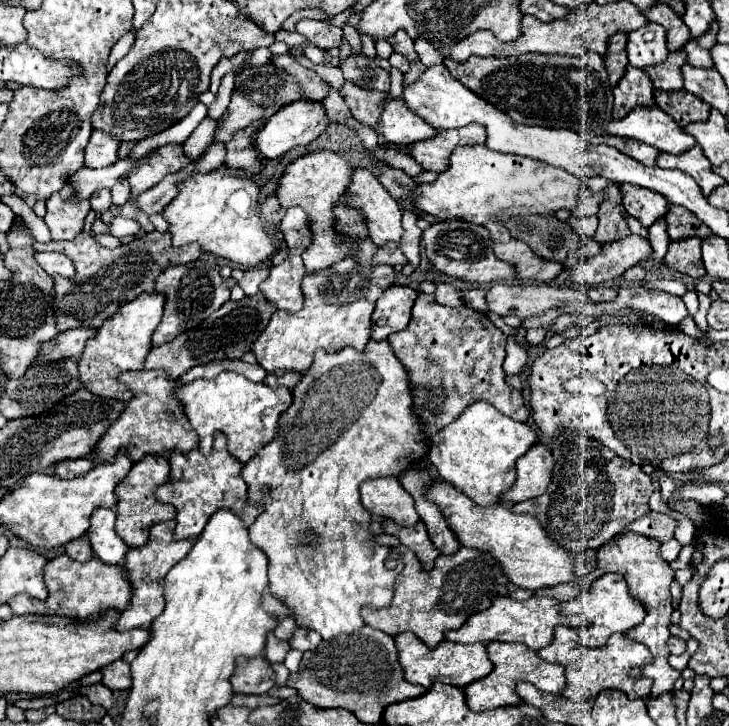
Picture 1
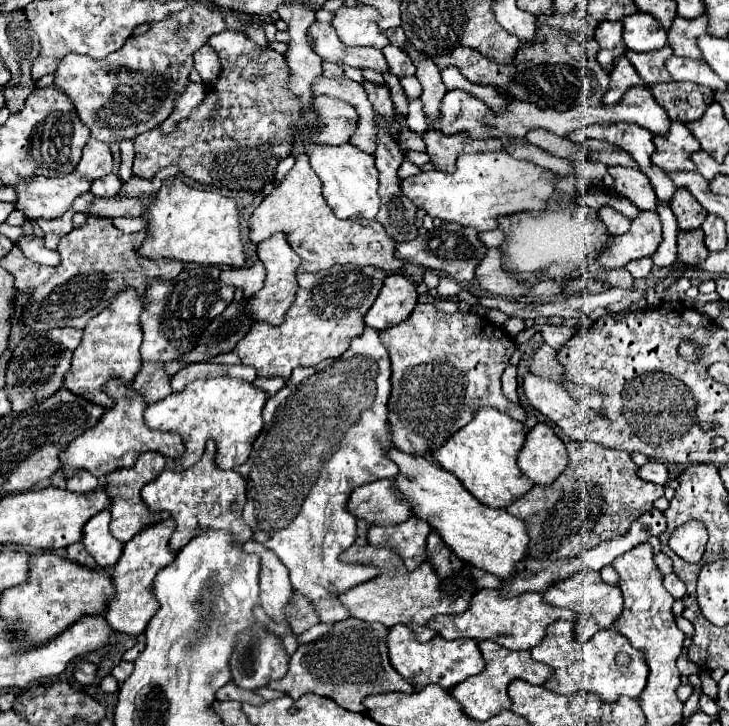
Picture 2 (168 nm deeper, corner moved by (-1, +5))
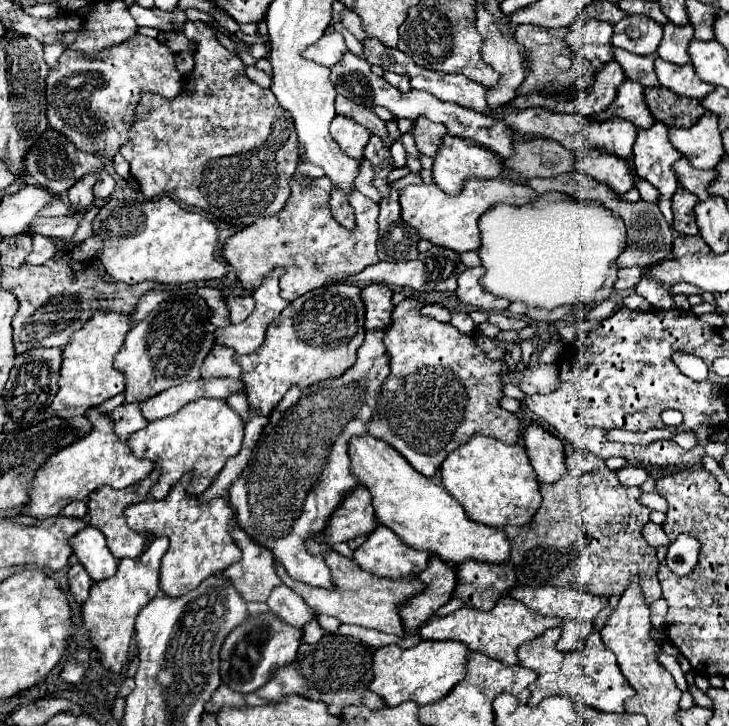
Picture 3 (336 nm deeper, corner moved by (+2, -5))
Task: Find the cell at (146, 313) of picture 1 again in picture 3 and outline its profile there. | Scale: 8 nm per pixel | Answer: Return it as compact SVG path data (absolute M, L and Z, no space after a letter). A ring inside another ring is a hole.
M98 311L94 319L88 319L86 327L74 333L70 337L70 343L64 347L62 353L62 369L60 369L60 391L56 393L52 401L54 415L66 419L74 429L88 433L92 429L92 423L86 417L86 409L92 405L100 405L106 399L118 395L126 387L126 375L124 371L118 371L114 367L114 357L122 349L124 335L130 329L130 317L116 311Z

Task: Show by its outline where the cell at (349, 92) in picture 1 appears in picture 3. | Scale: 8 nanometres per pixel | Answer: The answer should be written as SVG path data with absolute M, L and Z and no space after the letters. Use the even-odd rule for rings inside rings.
M390 187L390 195L380 201L378 215L378 257L380 261L410 261L418 257L418 231L404 223L400 215L400 193Z

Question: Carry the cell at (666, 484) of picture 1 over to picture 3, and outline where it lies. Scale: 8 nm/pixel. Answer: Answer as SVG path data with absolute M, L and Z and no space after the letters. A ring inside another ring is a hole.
M626 465L618 471L618 477L620 477L620 483L622 485L628 485L628 487L640 487L642 483L646 483L648 479L648 471L640 465Z

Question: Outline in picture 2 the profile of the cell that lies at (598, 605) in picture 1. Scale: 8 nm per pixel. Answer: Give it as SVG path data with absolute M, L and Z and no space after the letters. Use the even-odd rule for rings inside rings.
M593 569L573 573L573 577L567 577L559 583L553 583L541 595L543 595L545 603L555 605L555 607L565 607L565 609L571 609L575 613L575 639L581 643L591 639L597 631L609 629L613 625L613 621L621 615L621 609L623 609L621 589L607 585L599 577L599 571L593 571Z

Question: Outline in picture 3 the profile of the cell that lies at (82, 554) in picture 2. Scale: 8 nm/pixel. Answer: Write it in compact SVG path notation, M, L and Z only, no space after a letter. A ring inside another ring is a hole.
M74 561L68 571L68 585L70 585L70 593L74 595L74 599L78 603L84 603L88 599L88 591L92 587L92 583L94 581L88 575L88 571L78 561Z

